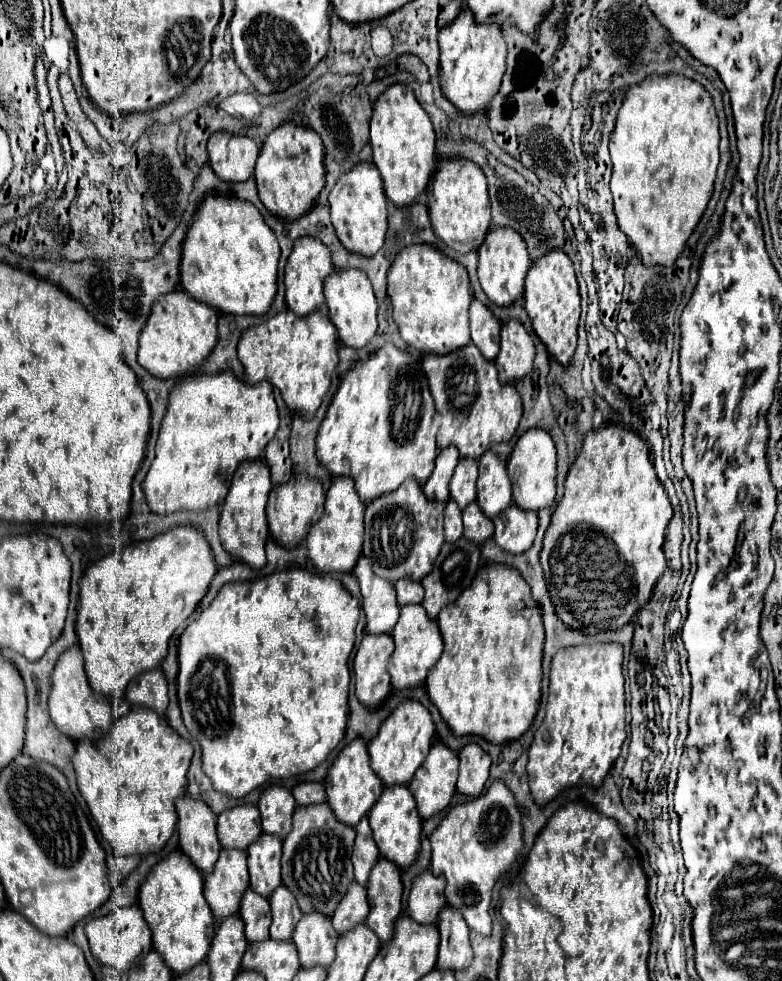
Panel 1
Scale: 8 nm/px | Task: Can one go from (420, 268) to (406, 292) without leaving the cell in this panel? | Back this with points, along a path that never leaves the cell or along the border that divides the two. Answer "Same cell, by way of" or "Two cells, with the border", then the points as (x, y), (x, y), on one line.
Same cell, by way of (417, 285)

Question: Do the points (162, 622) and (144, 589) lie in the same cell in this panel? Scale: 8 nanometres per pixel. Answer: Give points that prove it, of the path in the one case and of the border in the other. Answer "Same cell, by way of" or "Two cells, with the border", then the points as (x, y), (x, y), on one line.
Same cell, by way of (149, 603)

